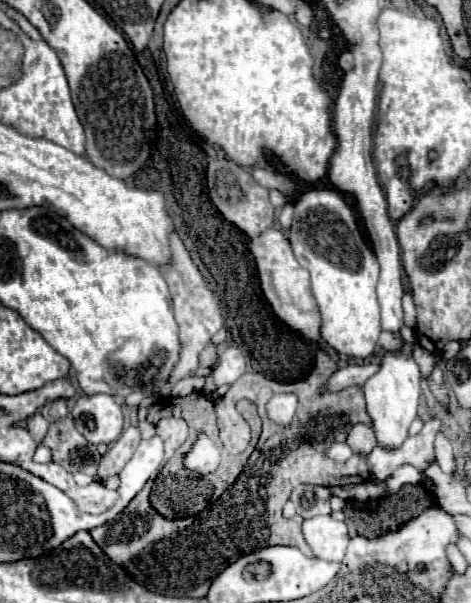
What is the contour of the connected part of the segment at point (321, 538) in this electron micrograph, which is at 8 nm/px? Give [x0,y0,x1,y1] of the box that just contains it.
[302,516,350,562]

